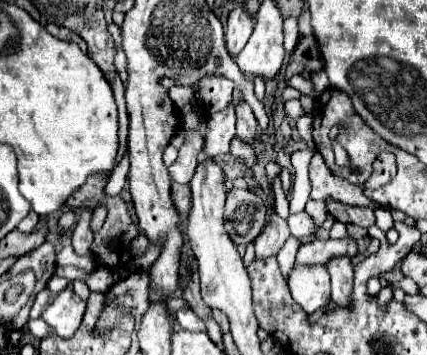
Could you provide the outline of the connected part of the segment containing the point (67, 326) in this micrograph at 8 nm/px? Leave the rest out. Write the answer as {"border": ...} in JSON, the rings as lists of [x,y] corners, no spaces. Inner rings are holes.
{"border":[[[64,289],[46,307],[42,319],[52,327],[52,331],[58,337],[68,339],[80,327],[84,313],[86,313],[86,303],[72,289]]]}

